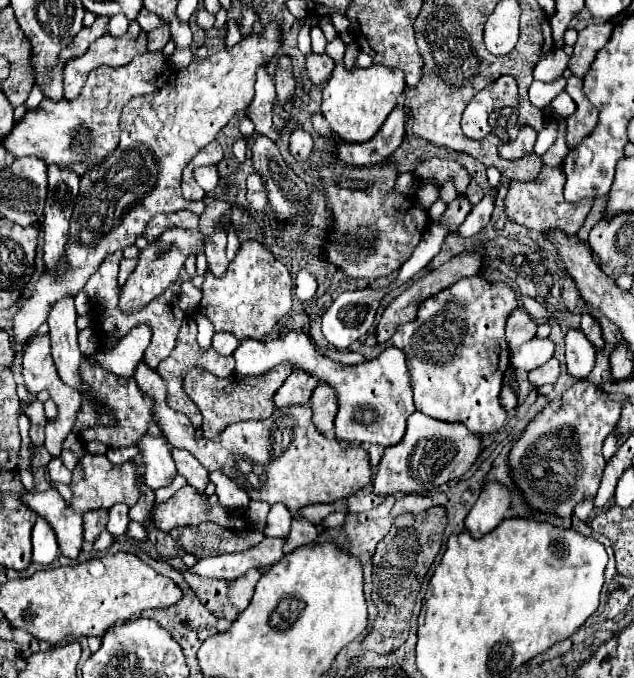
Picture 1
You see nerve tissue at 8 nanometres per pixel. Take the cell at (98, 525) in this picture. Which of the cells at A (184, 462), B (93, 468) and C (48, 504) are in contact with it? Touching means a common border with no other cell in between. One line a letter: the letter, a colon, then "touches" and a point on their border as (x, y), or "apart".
A: apart
B: touches (94, 509)
C: touches (82, 526)

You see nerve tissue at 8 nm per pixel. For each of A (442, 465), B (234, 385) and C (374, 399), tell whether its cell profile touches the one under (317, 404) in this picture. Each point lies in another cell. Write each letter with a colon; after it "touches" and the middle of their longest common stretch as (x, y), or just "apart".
A: apart
B: apart
C: touches (337, 398)

